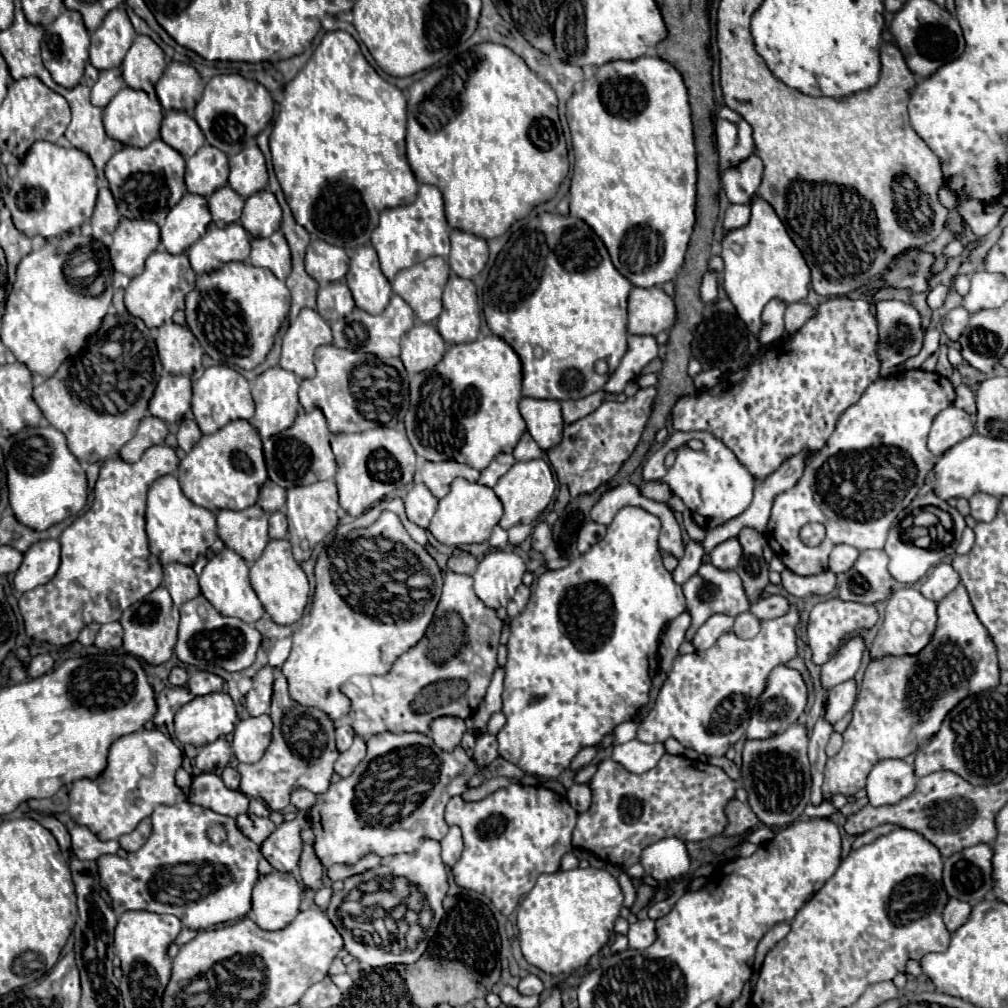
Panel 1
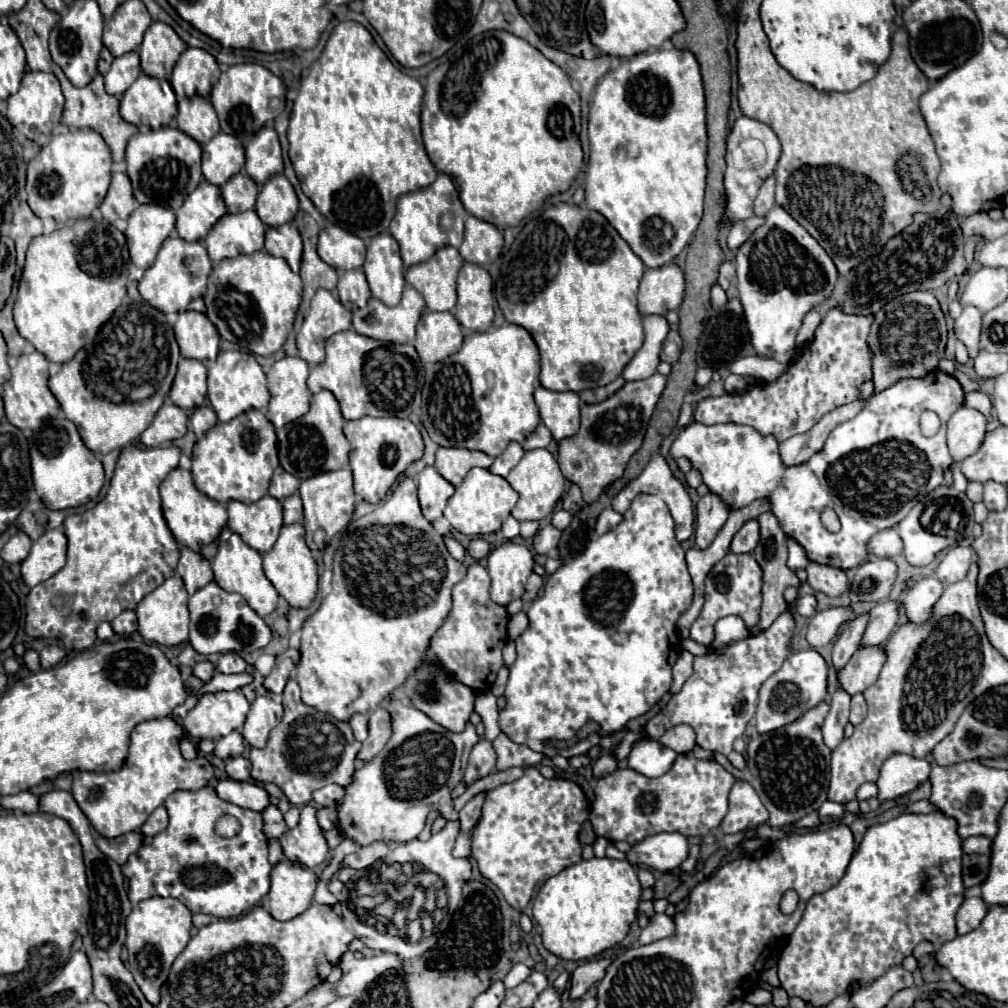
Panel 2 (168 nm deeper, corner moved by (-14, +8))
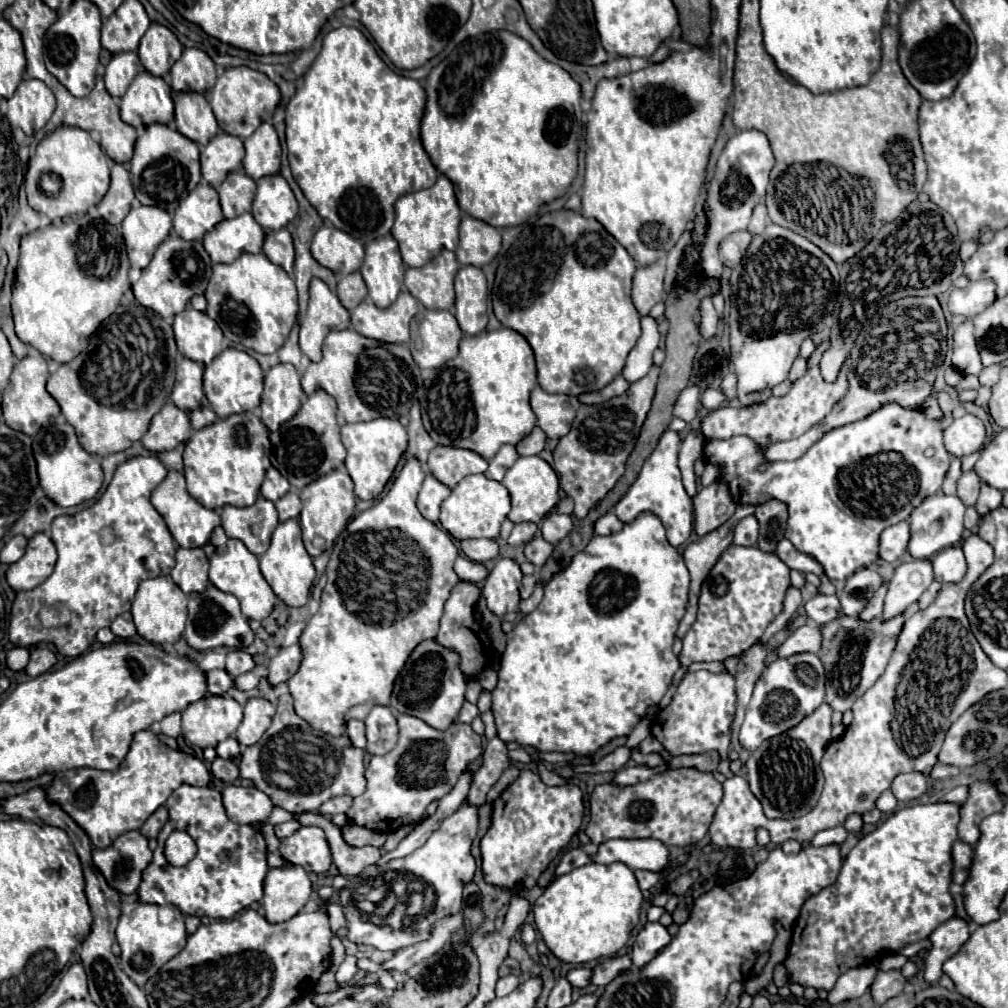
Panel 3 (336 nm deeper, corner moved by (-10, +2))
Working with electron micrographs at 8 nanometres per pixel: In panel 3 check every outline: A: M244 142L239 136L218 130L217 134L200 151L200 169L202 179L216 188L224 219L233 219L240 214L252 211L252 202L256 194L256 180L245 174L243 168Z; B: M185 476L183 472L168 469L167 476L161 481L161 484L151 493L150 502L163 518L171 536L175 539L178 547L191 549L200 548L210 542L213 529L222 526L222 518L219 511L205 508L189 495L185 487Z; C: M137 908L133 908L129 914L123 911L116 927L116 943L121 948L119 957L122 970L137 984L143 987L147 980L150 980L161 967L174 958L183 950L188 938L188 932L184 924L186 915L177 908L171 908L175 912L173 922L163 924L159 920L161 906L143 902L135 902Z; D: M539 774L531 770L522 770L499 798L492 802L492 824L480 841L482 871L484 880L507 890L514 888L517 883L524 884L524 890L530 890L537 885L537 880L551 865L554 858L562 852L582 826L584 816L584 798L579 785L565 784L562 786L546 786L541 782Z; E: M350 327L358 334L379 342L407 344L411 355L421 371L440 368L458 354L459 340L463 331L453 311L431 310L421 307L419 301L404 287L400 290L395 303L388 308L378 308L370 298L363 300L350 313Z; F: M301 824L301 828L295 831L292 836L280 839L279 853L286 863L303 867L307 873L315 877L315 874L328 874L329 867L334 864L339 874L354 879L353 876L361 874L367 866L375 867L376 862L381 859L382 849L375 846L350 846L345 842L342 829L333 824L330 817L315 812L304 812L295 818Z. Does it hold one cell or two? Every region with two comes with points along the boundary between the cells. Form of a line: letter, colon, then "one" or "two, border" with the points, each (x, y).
A: two, border (243, 171), (231, 171), (222, 180), (217, 189)
B: one
C: one
D: one
E: two, border (421, 307), (409, 322), (409, 340), (407, 344)
F: two, border (301, 826), (317, 826), (324, 833), (333, 863)

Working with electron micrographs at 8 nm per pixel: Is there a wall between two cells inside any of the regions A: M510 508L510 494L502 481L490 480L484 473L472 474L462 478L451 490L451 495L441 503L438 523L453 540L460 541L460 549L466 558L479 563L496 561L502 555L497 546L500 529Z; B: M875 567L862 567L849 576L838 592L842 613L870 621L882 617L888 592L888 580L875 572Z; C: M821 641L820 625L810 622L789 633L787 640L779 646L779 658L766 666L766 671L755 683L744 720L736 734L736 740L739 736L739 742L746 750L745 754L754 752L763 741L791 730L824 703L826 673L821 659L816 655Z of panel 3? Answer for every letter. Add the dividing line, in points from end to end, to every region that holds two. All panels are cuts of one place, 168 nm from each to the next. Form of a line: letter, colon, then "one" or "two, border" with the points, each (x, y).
A: two, border (459, 540), (477, 537), (495, 538), (498, 540)
B: two, border (885, 579), (871, 597), (859, 615)
C: two, border (815, 654), (803, 652), (779, 658)

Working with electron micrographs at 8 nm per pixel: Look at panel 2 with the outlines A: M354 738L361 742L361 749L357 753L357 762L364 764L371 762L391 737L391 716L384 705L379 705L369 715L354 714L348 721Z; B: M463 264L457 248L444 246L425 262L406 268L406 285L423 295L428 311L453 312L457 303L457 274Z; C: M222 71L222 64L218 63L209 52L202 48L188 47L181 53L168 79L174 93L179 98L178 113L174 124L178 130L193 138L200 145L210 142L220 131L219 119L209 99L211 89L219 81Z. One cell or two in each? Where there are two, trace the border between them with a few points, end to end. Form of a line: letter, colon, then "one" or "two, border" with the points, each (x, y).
A: two, border (368, 715), (367, 735), (363, 742)
B: one
C: two, border (179, 98), (182, 96), (200, 95), (208, 100)

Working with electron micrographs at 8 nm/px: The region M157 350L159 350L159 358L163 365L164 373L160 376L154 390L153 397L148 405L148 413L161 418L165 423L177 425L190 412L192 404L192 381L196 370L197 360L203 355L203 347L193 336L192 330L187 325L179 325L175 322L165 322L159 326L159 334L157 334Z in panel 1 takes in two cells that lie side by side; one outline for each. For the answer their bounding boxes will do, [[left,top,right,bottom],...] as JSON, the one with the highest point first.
[[155,322,204,376],[148,371,193,425]]

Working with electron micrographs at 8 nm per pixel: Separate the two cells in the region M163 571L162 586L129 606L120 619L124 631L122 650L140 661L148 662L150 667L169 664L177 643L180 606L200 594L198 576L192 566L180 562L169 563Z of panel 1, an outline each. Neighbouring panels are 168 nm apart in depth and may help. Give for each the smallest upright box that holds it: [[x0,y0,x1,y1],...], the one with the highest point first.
[[162,562,199,607],[120,586,180,667]]

